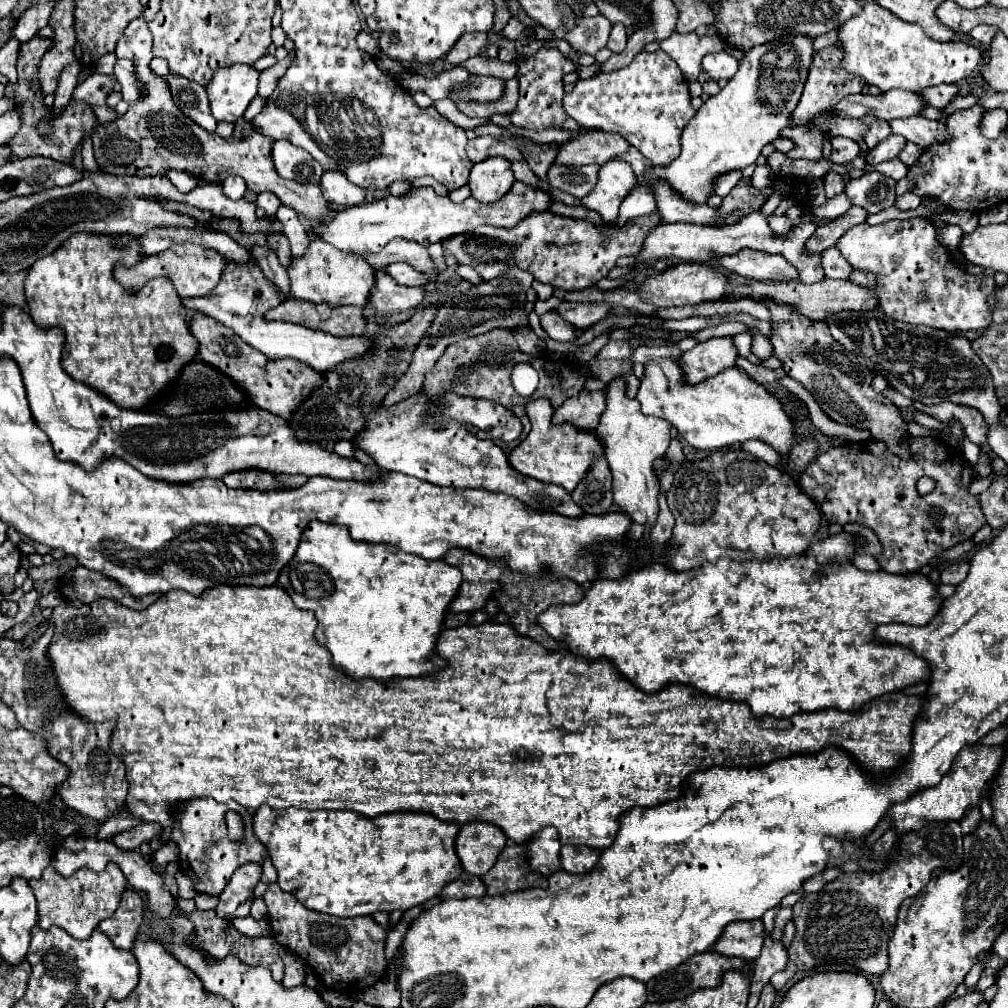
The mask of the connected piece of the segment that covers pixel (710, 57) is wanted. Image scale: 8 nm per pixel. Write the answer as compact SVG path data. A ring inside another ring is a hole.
M717 52L717 54L707 54L703 58L703 70L713 78L713 80L719 80L719 78L733 78L733 74L737 72L737 66L739 62L727 54L727 52Z

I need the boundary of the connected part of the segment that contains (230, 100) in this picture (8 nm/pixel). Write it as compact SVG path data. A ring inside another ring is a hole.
M253 66L219 68L207 84L211 114L215 120L235 122L257 96L259 72Z

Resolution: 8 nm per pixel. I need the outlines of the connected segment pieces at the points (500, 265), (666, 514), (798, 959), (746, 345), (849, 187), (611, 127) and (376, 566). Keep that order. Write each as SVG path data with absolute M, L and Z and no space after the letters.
M531 212L513 228L497 228L497 226L479 226L475 232L465 234L465 238L457 238L457 248L453 248L453 240L445 238L443 250L457 258L459 264L467 266L483 266L487 264L487 280L501 276L509 268L519 268L531 272L539 282L547 282L553 288L573 292L595 286L603 280L609 270L615 266L619 256L633 256L641 250L645 234L663 220L659 214L653 218L637 218L629 222L623 230L613 230L613 234L601 236L601 232L584 219L574 219L553 212Z
M661 494L659 496L659 518L651 530L651 542L657 544L657 546L663 546L669 542L671 538L671 532L673 532L673 526L675 526L675 520L673 520L673 514L665 502L665 496Z
M935 822L931 826L923 826L921 830L909 832L903 836L901 854L893 858L891 866L879 874L875 872L853 872L853 874L841 874L833 882L825 884L819 892L803 894L801 900L793 906L793 924L795 924L795 936L789 946L789 962L787 968L781 974L775 974L771 978L771 986L775 990L781 990L785 982L791 978L797 970L839 970L839 964L843 966L855 966L865 974L881 974L887 968L887 942L893 936L893 926L897 922L897 914L901 908L901 902L905 898L917 896L929 882L931 872L935 868L945 870L957 870L963 864L963 834L959 822Z
M748 333L736 334L733 340L741 357L747 358L753 364L761 365L761 361L751 352L752 337Z
M867 172L861 178L853 178L845 184L845 194L853 206L865 208L869 214L877 214L895 202L895 180L881 172Z
M661 48L655 52L639 52L633 62L615 72L599 72L591 78L579 80L575 88L565 94L563 108L567 115L586 128L599 128L606 132L621 134L632 146L636 147L652 164L669 164L679 156L679 136L687 122L695 116L689 104L689 88L679 66Z
M311 522L303 530L295 558L281 572L279 586L287 590L297 608L315 612L319 622L315 638L331 652L339 670L355 680L373 678L377 682L389 682L393 678L435 672L431 658L437 656L435 646L443 630L441 626L451 602L459 594L461 580L461 570L443 560L425 560L415 554L391 550L383 544L357 542L345 526Z

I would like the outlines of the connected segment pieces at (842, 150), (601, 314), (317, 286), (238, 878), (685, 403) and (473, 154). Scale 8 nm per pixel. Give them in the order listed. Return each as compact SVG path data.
M831 138L831 144L833 144L833 152L831 152L829 160L833 164L851 162L859 154L859 144L851 142L849 138Z
M561 302L557 306L559 314L571 322L575 328L589 328L595 322L603 320L611 314L611 308L601 304L587 304L587 302Z
M313 238L301 258L291 258L287 268L291 280L291 296L313 304L327 302L331 306L365 306L369 290L375 282L375 270L359 254L343 254L343 250Z
M257 862L243 864L239 866L239 870L235 870L231 882L227 884L227 890L223 890L223 894L219 896L219 906L215 908L219 918L235 918L235 908L253 896L253 888L261 880L261 872L263 868Z
M679 358L647 362L637 400L641 402L643 414L665 418L679 430L679 436L685 442L699 450L719 450L751 438L763 440L779 454L787 454L791 446L791 418L779 400L737 366L731 366L723 370L723 374L691 386L683 376Z
M479 136L479 138L469 140L469 144L467 144L467 156L469 156L473 162L481 162L483 158L487 158L487 148L489 148L495 140L497 140L495 136Z

